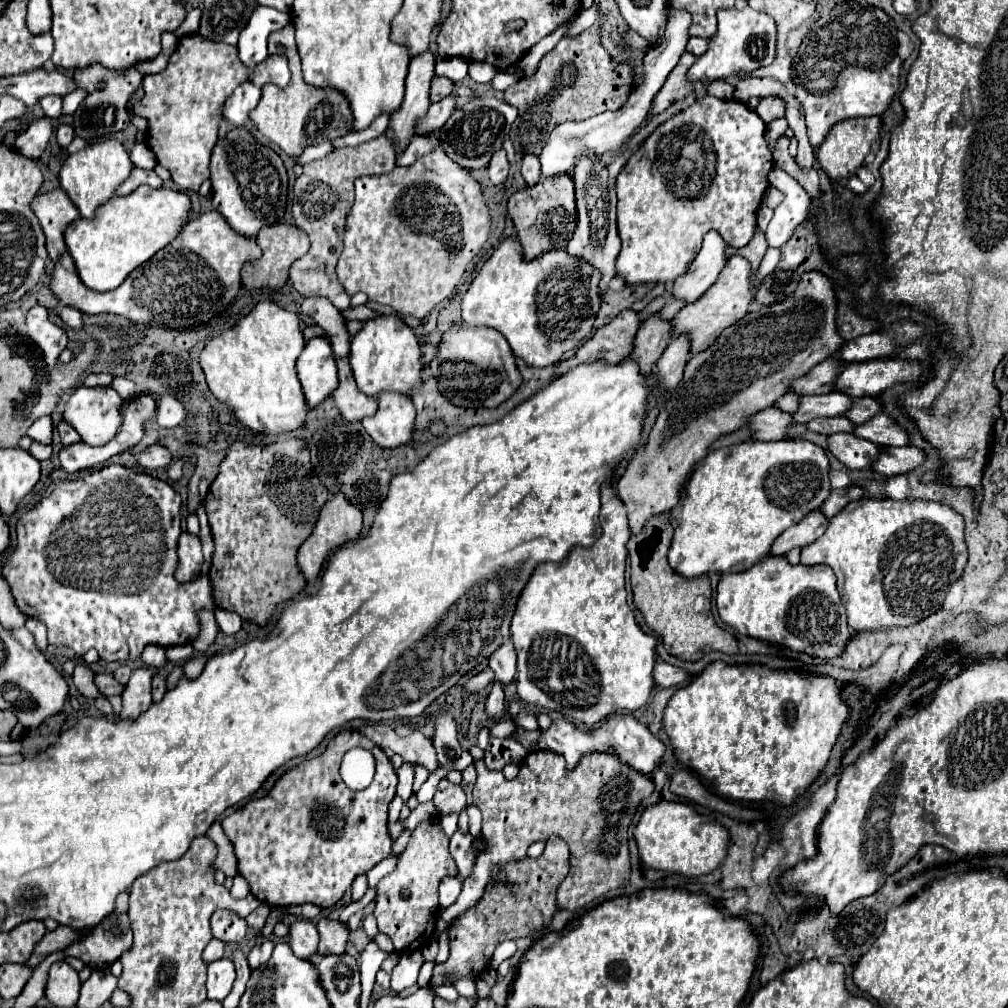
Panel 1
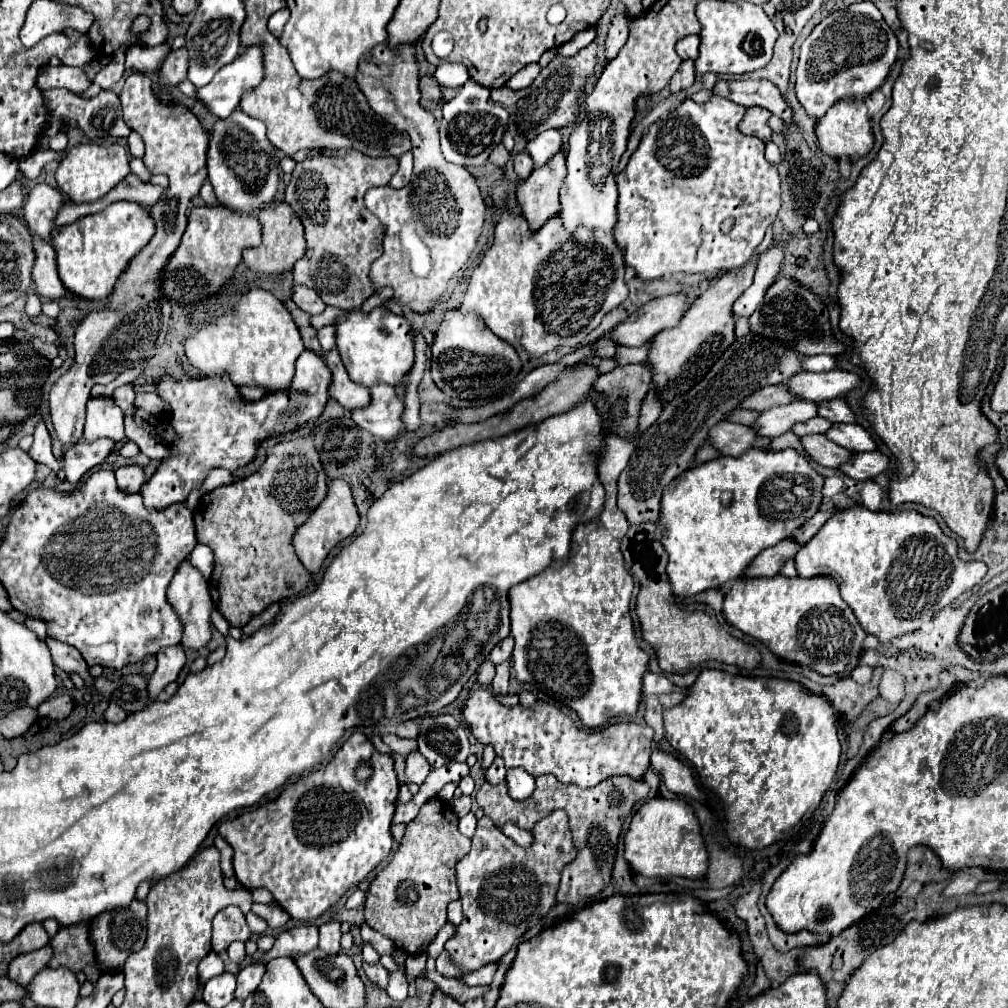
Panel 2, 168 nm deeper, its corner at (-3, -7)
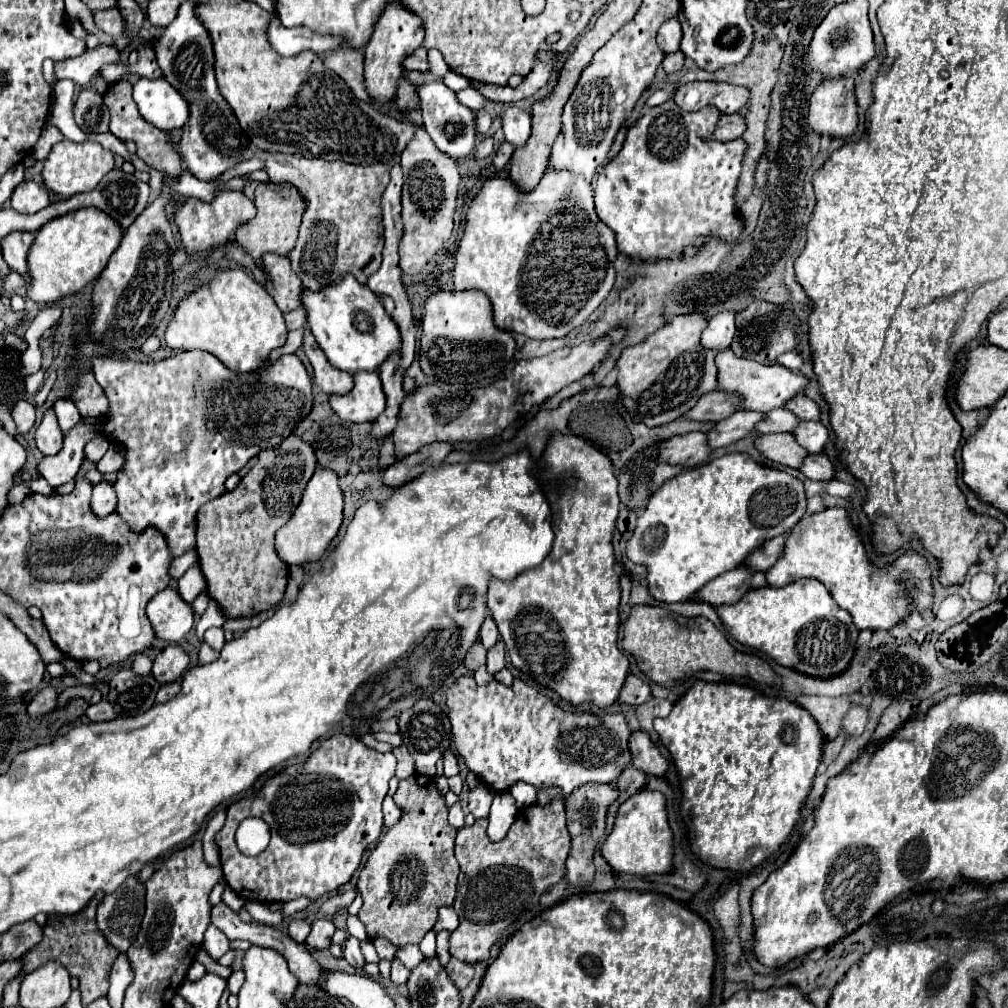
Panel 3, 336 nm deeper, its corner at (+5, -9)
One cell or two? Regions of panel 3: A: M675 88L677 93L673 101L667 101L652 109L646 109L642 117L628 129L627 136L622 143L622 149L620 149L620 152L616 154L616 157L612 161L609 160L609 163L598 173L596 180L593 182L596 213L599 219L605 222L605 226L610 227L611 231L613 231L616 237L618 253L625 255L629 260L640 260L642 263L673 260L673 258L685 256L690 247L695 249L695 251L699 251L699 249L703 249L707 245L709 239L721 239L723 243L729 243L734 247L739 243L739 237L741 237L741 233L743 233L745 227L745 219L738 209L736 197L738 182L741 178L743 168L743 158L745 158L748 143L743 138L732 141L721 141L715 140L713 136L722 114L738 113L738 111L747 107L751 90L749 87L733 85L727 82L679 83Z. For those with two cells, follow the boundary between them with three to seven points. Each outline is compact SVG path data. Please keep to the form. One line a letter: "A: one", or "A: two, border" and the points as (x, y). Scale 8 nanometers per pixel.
A: two, border (674, 100), (678, 106), (685, 110), (696, 111), (702, 106), (713, 105), (721, 114)

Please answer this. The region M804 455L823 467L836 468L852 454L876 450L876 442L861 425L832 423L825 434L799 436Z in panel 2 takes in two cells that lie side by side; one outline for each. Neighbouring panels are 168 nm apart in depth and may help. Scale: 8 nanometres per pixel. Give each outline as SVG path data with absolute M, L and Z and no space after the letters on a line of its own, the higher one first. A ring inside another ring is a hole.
M855 422L832 423L831 428L825 431L825 438L852 454L876 450L876 442L871 434Z
M825 434L799 436L804 449L804 455L823 467L836 468L847 462L852 456L851 451L840 447L833 441L826 439Z

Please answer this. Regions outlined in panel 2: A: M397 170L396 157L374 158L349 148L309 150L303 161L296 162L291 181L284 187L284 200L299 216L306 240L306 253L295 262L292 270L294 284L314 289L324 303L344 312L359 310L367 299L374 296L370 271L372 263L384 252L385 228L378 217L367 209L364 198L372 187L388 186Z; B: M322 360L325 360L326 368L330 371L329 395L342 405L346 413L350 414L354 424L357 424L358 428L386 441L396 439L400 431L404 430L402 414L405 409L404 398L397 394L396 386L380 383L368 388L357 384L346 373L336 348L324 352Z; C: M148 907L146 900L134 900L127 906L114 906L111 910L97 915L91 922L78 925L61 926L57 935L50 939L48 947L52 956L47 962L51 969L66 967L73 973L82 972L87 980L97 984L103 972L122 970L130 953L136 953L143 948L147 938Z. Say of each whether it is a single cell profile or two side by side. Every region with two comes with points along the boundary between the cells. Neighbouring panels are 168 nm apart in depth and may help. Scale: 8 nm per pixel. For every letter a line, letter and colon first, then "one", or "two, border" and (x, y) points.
A: one
B: two, border (370, 388), (369, 402), (348, 412)
C: two, border (91, 922), (90, 940), (93, 944), (96, 963), (103, 971)

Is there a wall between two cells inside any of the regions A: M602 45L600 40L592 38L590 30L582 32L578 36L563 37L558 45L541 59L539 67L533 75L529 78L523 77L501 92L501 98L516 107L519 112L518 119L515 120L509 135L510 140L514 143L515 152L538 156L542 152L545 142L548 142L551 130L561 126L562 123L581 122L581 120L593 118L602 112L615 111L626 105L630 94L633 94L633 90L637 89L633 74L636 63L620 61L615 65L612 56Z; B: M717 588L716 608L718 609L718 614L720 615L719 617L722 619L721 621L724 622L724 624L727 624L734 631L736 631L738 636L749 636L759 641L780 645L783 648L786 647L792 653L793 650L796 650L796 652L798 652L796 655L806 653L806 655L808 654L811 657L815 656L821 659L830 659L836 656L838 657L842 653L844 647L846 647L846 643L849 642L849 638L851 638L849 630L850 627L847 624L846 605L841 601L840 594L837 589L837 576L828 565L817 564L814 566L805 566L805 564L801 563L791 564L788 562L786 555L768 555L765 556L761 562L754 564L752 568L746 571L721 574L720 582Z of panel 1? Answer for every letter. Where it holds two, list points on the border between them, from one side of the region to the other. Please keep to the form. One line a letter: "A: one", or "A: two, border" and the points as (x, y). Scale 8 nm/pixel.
A: one
B: one

